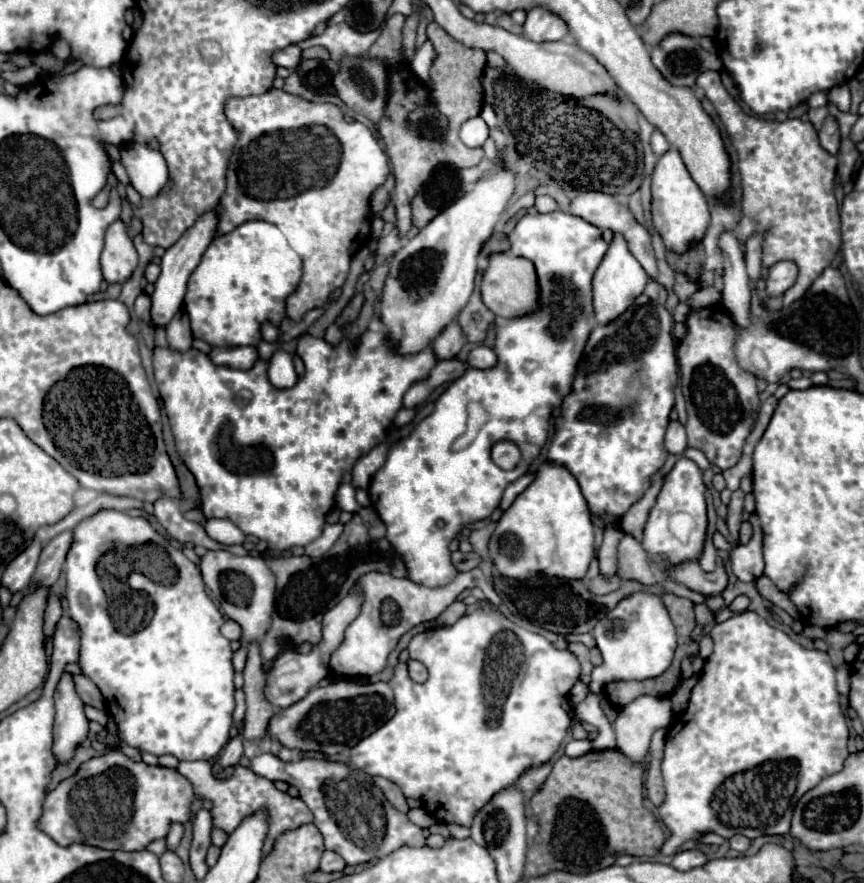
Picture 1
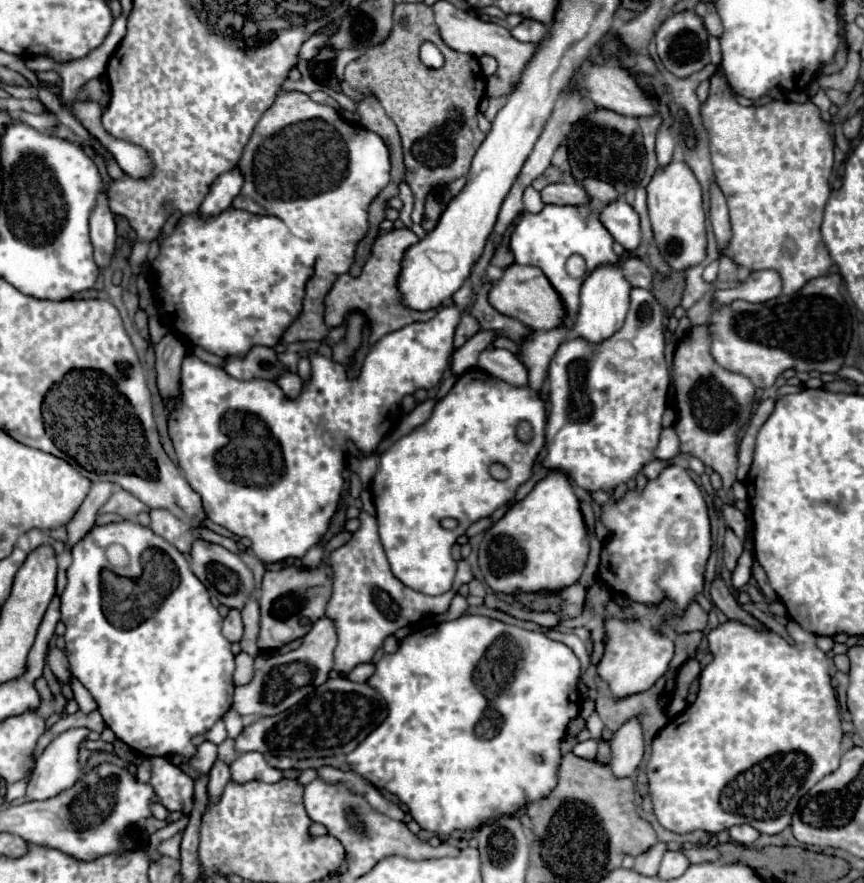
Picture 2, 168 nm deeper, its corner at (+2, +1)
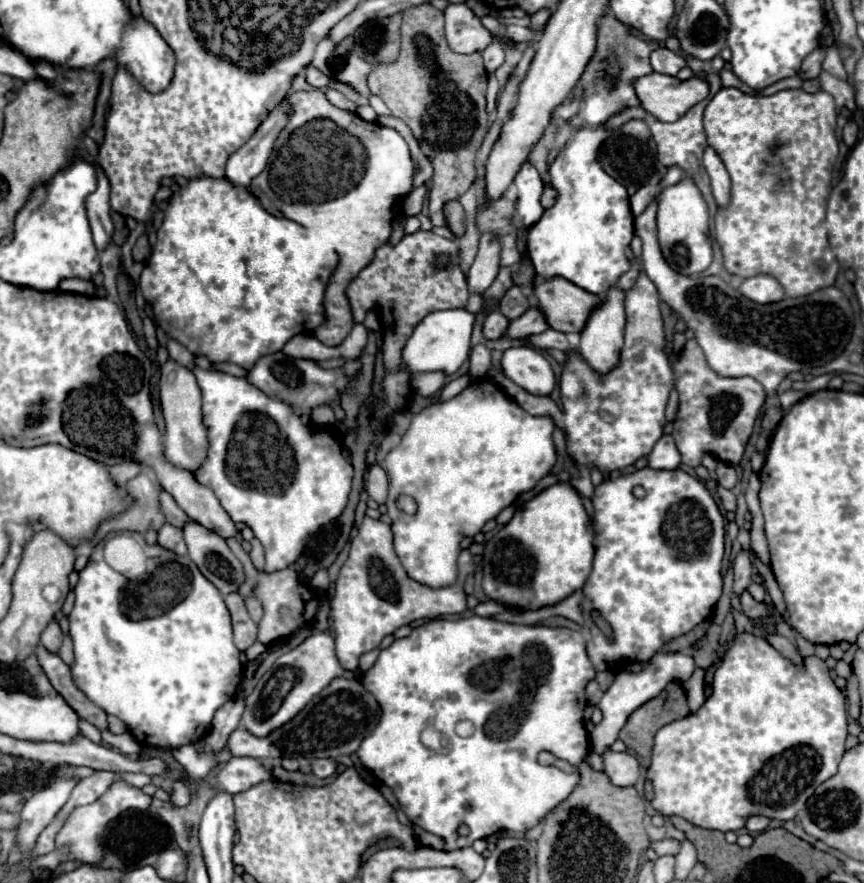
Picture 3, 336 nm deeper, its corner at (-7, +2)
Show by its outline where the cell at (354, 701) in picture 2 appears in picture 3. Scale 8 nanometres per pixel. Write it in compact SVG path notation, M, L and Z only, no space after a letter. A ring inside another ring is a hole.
M335 678L321 694L317 694L291 722L271 732L265 738L255 738L243 728L237 728L227 738L225 750L233 756L251 758L337 758L353 754L365 736L373 732L379 722L379 704L359 680Z

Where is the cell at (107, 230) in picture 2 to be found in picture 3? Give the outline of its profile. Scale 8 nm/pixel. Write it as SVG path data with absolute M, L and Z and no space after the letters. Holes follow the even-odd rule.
M97 168L97 190L87 196L87 218L93 234L93 242L97 250L103 250L113 236L113 222L111 222L111 206L109 206L109 180L107 176Z

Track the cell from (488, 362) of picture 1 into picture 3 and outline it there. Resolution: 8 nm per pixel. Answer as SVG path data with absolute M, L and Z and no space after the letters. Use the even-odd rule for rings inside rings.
M531 346L505 350L501 366L507 378L531 394L547 396L555 388L555 374L551 364L539 350Z

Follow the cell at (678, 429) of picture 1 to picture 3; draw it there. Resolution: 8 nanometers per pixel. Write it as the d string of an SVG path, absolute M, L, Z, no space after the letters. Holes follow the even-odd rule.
M669 434L661 436L659 442L653 446L651 454L647 456L649 468L655 470L675 470L681 464L681 456L677 452L677 446Z

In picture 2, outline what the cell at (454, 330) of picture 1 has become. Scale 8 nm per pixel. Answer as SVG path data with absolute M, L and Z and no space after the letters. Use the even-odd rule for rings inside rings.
M462 313L460 323L458 323L458 327L456 327L456 333L454 333L454 347L456 347L456 349L462 347L474 333L478 333L478 329L480 329L478 321L476 321L470 313Z

